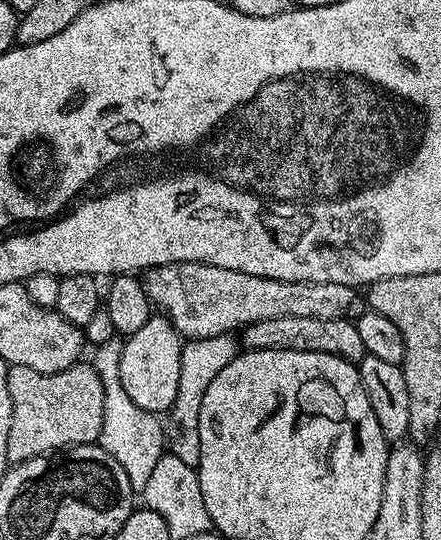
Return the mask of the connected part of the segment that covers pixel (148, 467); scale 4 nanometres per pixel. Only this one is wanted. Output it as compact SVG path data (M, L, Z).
M113 339L96 346L95 357L91 364L98 373L105 391L105 410L102 419L99 444L107 453L113 455L116 461L124 467L129 476L131 488L141 493L154 470L157 461L165 453L166 438L165 429L160 418L151 412L137 407L133 399L126 394L120 381L120 355L123 350L122 340Z

